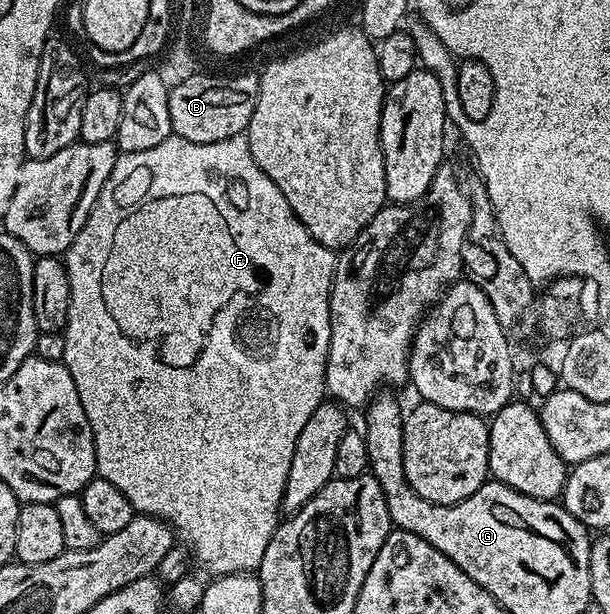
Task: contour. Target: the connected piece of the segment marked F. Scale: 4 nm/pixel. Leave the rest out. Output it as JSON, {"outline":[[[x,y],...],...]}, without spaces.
{"outline":[[[171,134],[155,149],[143,149],[142,151],[126,151],[118,154],[115,161],[115,169],[111,169],[111,177],[103,185],[83,229],[75,237],[75,241],[69,246],[69,250],[63,256],[63,262],[69,280],[71,281],[71,305],[69,316],[65,322],[64,336],[66,341],[65,368],[71,373],[71,381],[75,381],[75,389],[79,389],[79,401],[83,401],[83,413],[87,413],[87,421],[91,425],[91,433],[95,441],[95,457],[97,458],[97,475],[102,479],[111,481],[127,501],[131,501],[134,512],[143,515],[153,515],[157,519],[163,519],[173,528],[176,538],[184,546],[189,548],[189,554],[197,559],[204,570],[214,576],[230,575],[240,571],[256,572],[263,561],[263,553],[267,553],[267,545],[275,533],[279,516],[282,514],[281,502],[287,485],[287,473],[291,470],[291,457],[295,457],[295,441],[299,441],[299,432],[303,425],[315,413],[315,409],[326,398],[325,390],[325,366],[327,365],[327,353],[331,341],[331,313],[329,312],[329,294],[333,284],[333,274],[337,268],[337,255],[334,248],[324,247],[317,243],[315,237],[299,221],[299,217],[287,205],[287,197],[279,193],[279,185],[259,169],[255,157],[251,157],[251,145],[245,135],[236,135],[227,141],[215,141],[214,143],[196,143],[187,141],[183,137]]]}

